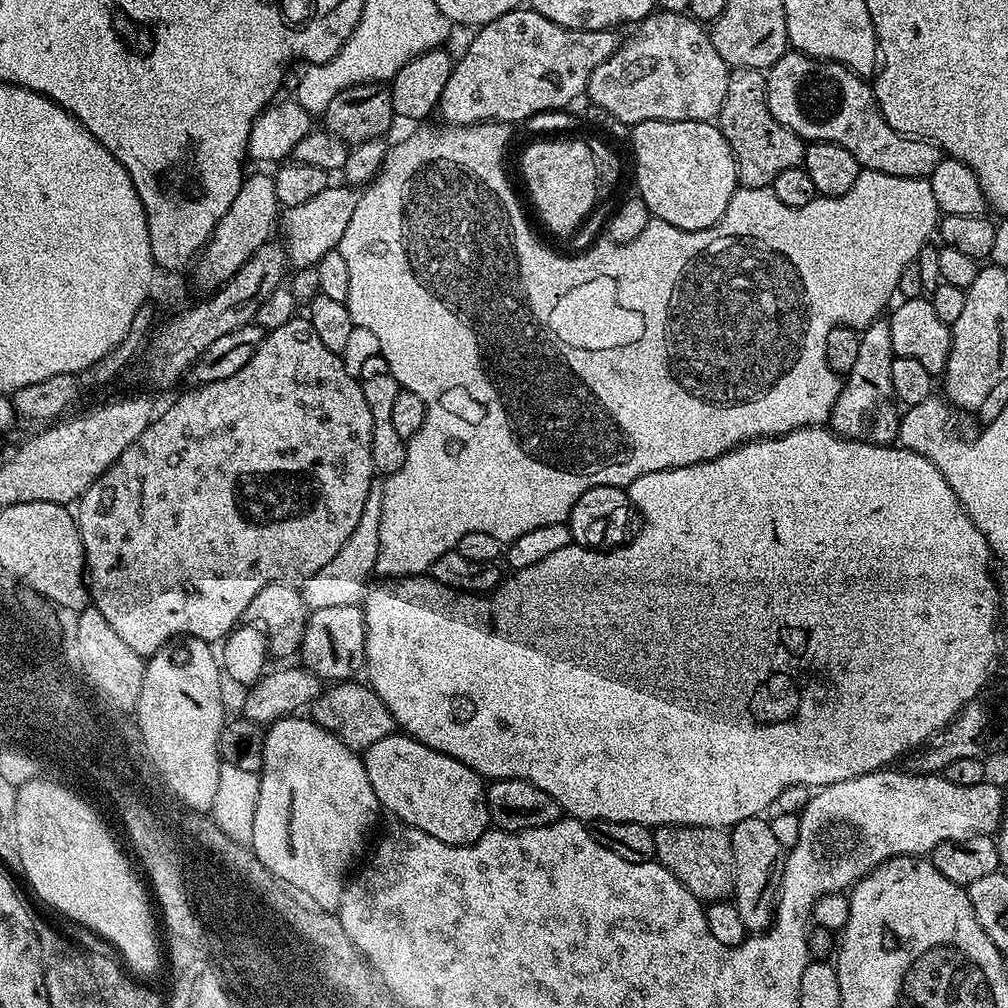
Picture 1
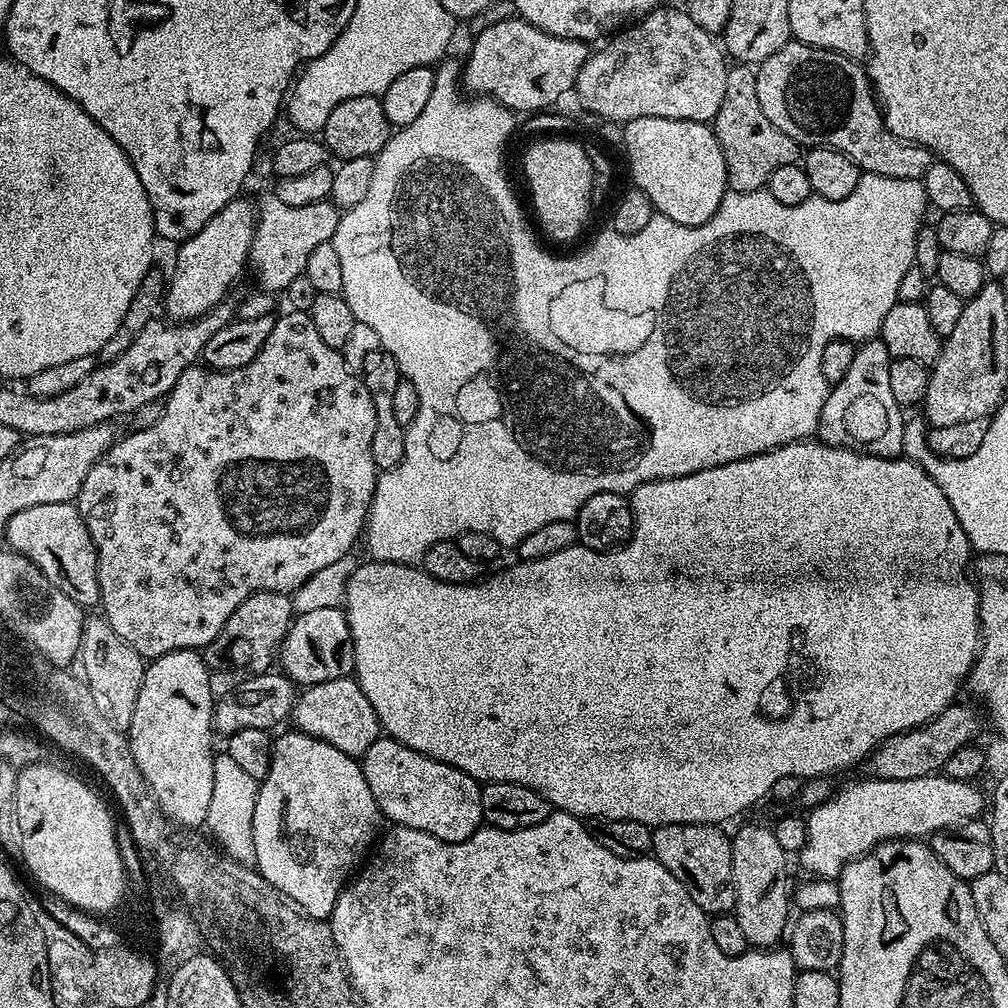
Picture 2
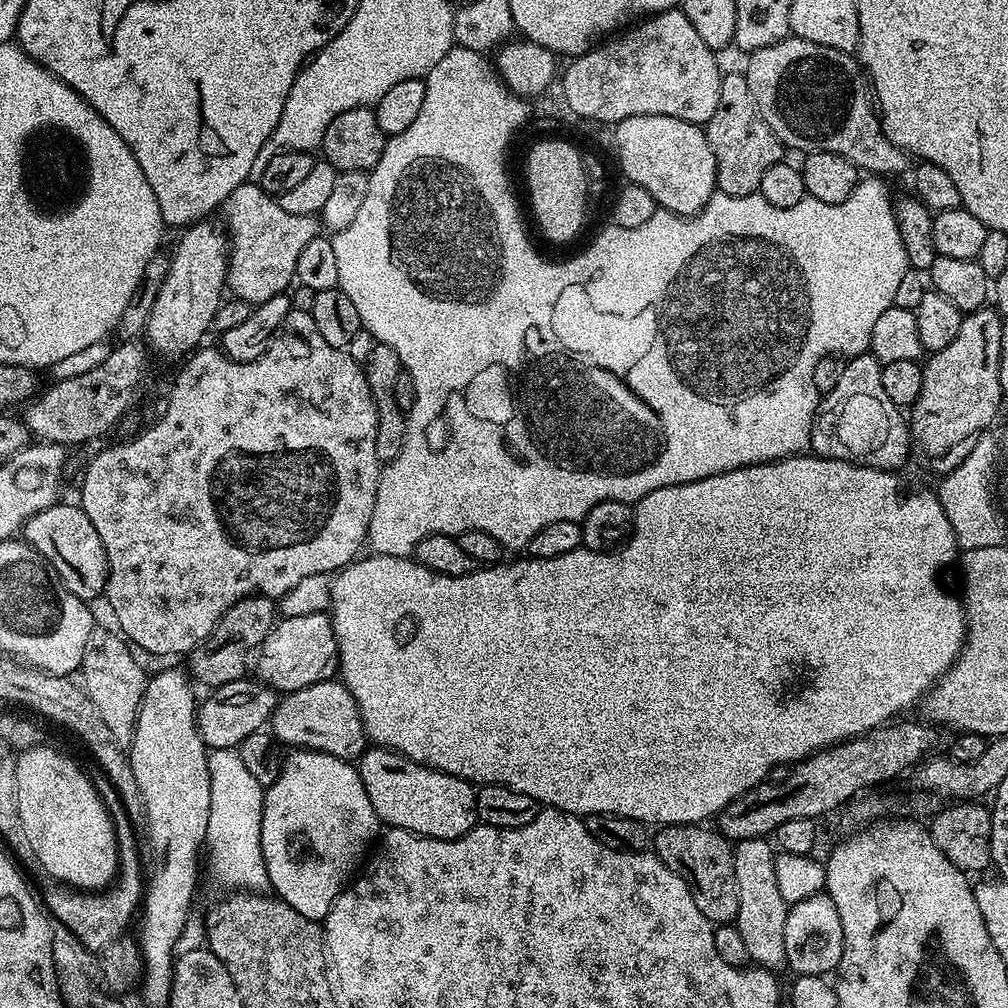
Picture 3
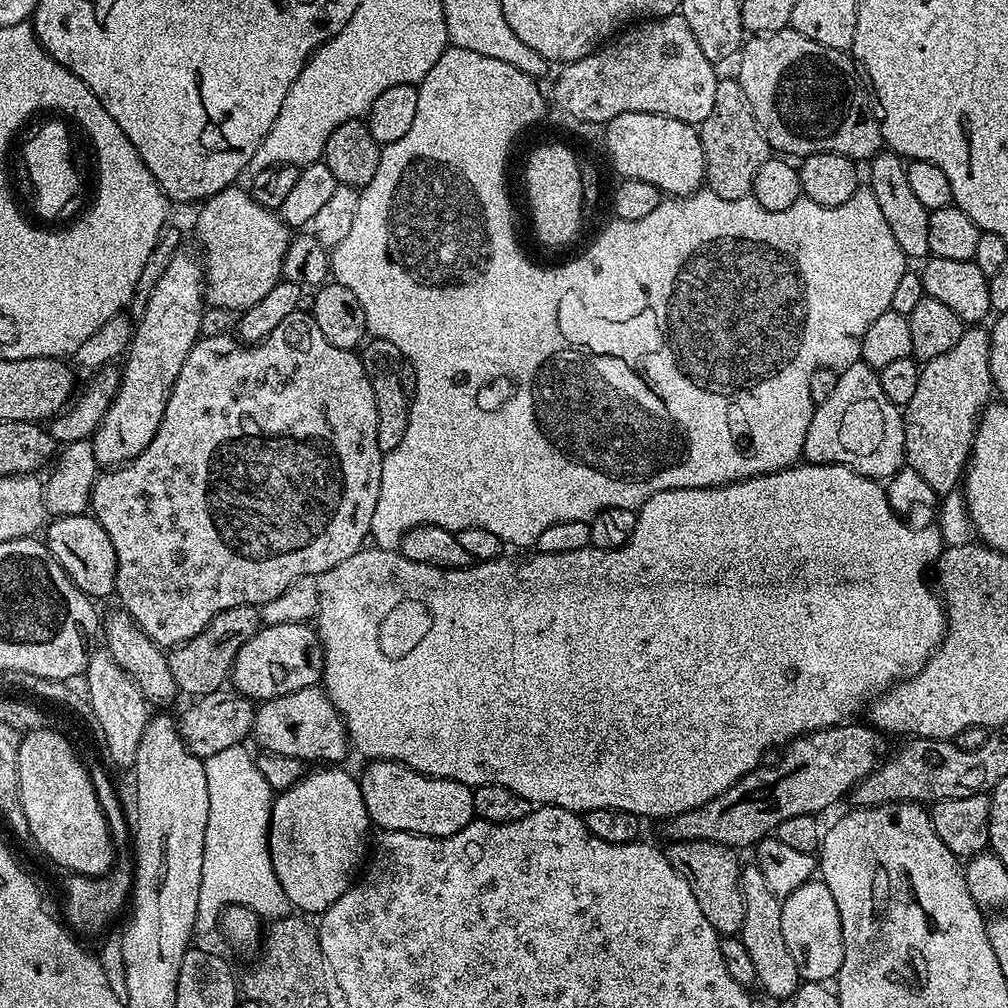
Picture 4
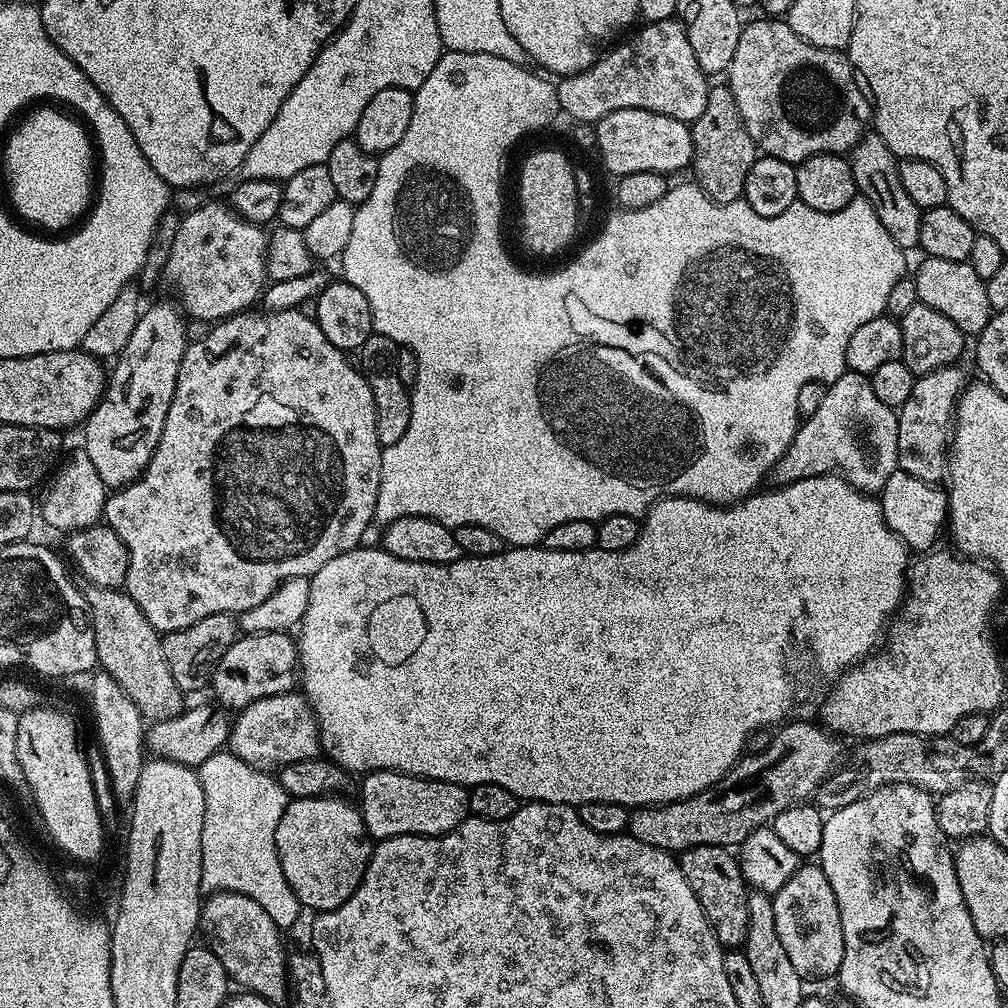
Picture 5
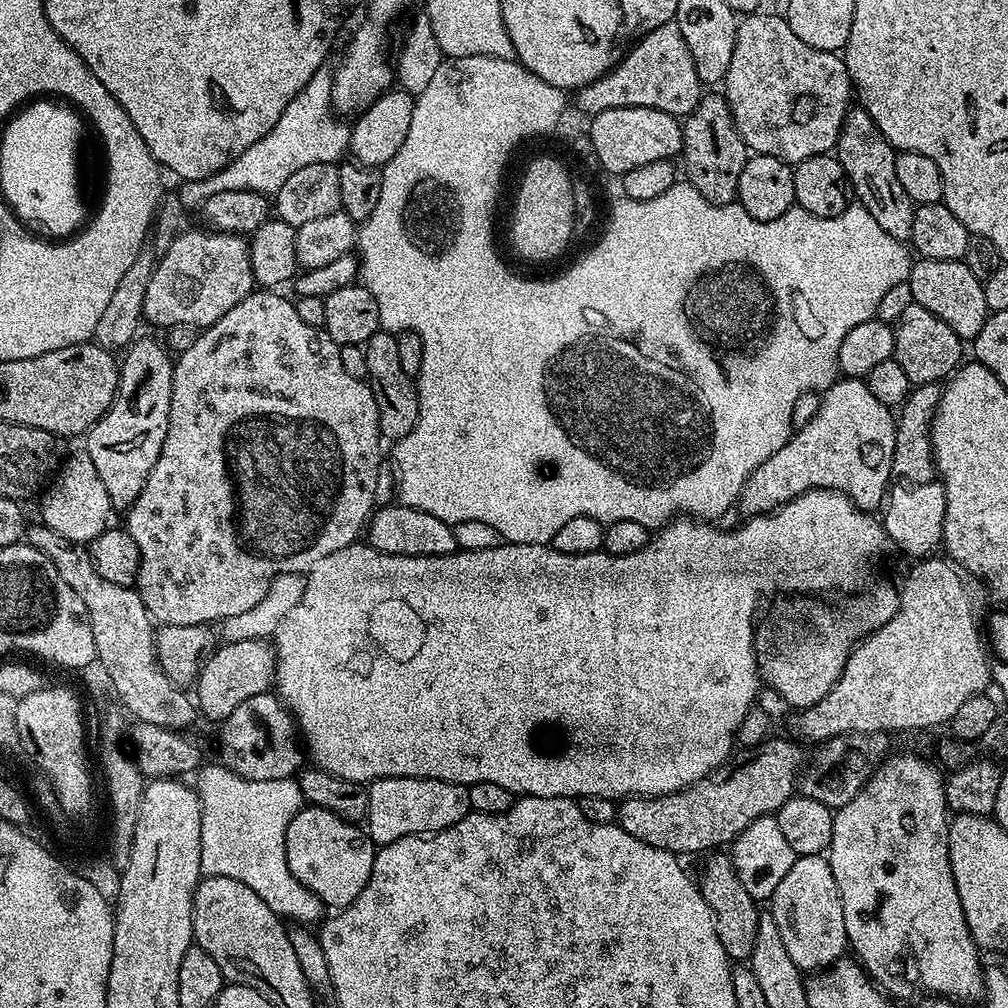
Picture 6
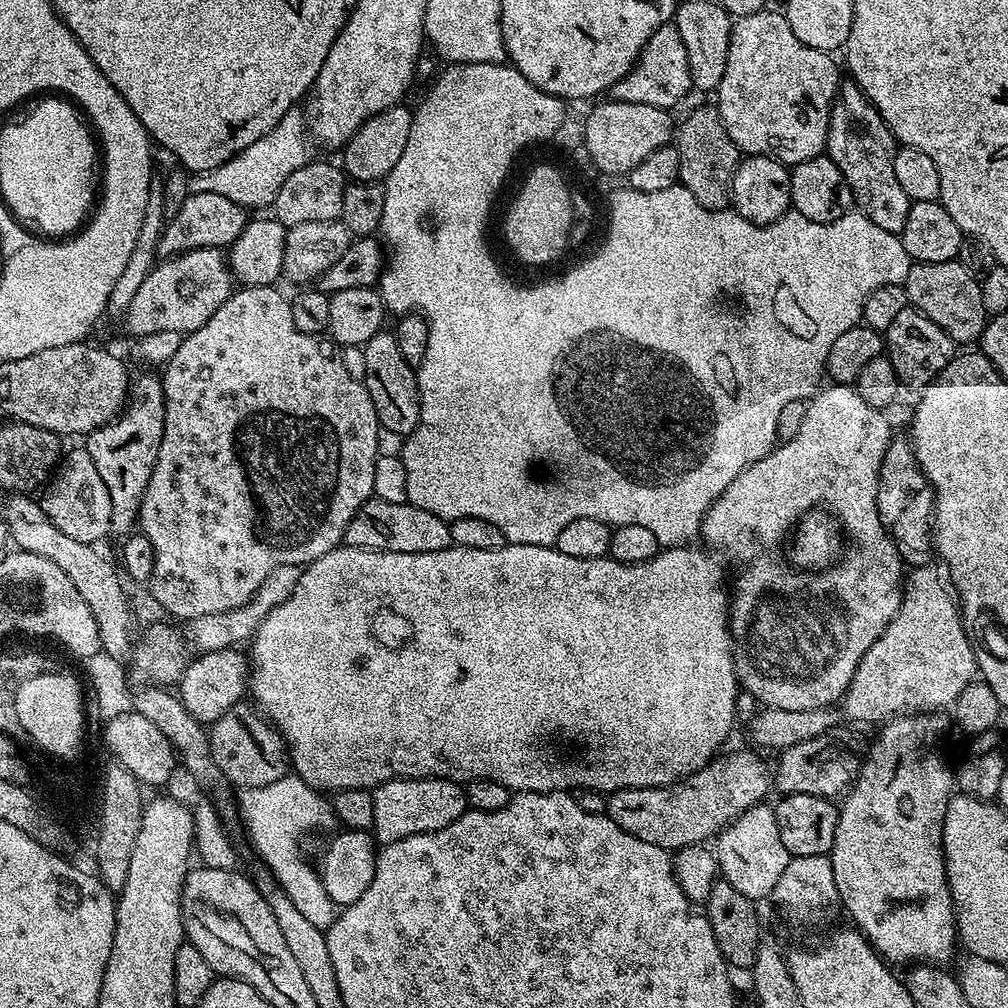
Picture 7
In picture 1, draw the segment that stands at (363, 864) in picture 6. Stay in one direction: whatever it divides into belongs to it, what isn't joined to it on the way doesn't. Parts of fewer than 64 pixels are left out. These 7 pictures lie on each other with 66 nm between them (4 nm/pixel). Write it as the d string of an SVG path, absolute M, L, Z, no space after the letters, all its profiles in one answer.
M300 714L285 716L263 733L264 753L258 773L260 797L254 810L250 849L280 883L289 883L300 894L309 895L317 909L332 914L339 909L346 881L353 871L352 863L363 854L368 835L376 819L382 816L382 809L374 794L374 786L370 786L370 778L366 778L361 753L343 744L315 719L304 718Z

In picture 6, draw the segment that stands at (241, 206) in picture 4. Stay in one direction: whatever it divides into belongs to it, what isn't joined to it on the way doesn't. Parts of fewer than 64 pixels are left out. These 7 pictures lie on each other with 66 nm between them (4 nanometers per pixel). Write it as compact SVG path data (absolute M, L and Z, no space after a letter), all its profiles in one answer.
M203 227L190 228L177 234L170 242L170 250L157 259L150 286L146 286L144 320L157 324L161 330L182 323L190 323L199 330L208 328L254 291L252 253L245 237Z

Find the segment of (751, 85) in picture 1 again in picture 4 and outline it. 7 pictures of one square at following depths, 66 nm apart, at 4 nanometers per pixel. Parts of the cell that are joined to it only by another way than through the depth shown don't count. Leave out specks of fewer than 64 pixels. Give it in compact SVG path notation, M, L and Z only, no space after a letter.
M717 79L716 93L714 94L714 110L700 125L698 125L702 150L704 151L704 179L706 187L718 198L727 200L737 200L743 196L749 195L754 182L754 174L758 174L758 166L770 158L770 149L766 138L760 133L760 127L756 124L756 119L752 113L752 108L746 102L746 94L742 90L739 79L724 80Z

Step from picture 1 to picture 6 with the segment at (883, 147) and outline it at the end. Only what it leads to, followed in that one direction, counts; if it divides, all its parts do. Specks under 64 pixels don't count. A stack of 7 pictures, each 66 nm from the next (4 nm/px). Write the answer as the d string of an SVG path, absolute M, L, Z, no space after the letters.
M761 10L745 15L737 23L734 54L730 57L730 70L722 81L722 95L730 106L734 126L749 150L757 156L773 156L795 166L806 158L822 156L835 149L840 127L854 100L854 85L848 77L843 55L806 46L806 42L790 30L783 15L771 16L768 10Z

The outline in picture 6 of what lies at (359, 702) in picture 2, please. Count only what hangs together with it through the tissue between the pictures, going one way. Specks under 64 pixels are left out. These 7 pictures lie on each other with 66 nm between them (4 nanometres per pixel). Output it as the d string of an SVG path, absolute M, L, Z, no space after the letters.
M271 691L246 698L246 702L242 702L234 714L226 717L219 728L219 763L242 778L258 782L286 780L295 777L305 763L306 752L298 735L296 721L279 696Z

